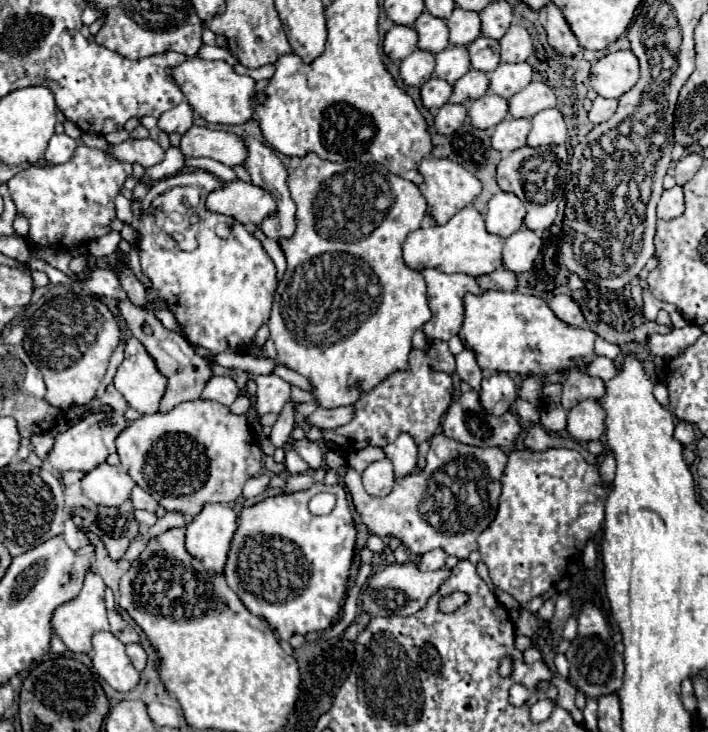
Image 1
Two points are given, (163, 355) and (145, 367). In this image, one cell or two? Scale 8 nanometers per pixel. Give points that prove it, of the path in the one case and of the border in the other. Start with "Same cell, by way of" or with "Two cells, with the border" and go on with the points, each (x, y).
Two cells, with the border (129, 334), (136, 337), (144, 345), (146, 351), (156, 361), (157, 368), (168, 378), (168, 388), (165, 390), (162, 401), (160, 401), (159, 410)

